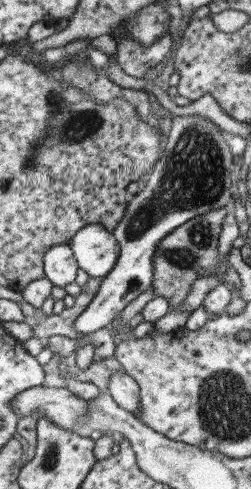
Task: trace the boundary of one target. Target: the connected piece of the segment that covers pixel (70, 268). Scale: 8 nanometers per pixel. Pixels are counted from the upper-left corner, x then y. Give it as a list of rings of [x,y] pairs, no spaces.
[[[55,245],[46,252],[43,272],[54,286],[66,287],[76,281],[79,267],[68,245]]]

